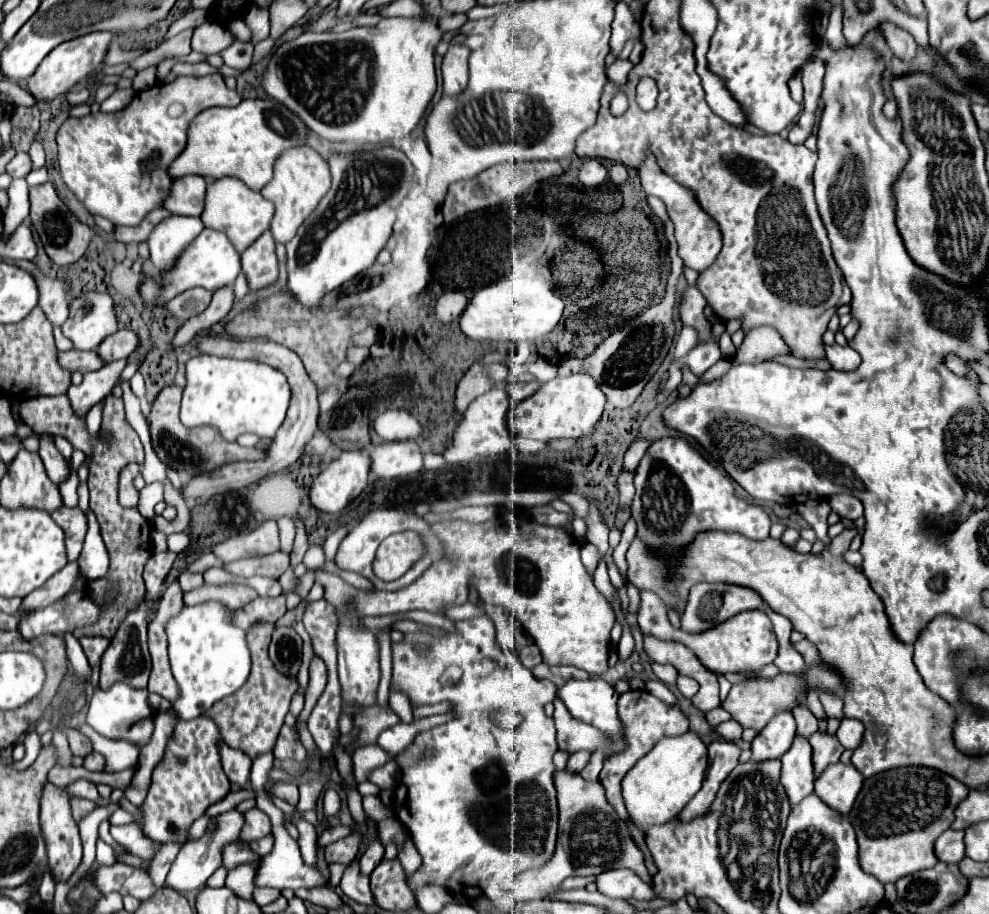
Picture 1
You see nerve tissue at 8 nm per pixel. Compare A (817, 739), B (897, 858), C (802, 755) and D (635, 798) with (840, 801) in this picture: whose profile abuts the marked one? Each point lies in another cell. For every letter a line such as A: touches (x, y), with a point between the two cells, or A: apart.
A: touches (826, 768)
B: touches (856, 796)
C: touches (813, 785)
D: apart

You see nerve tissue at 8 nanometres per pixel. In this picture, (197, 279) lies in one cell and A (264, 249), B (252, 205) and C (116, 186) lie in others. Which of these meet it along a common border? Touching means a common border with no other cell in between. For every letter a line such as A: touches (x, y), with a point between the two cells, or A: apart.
A: touches (240, 263)
B: touches (226, 236)
C: apart

